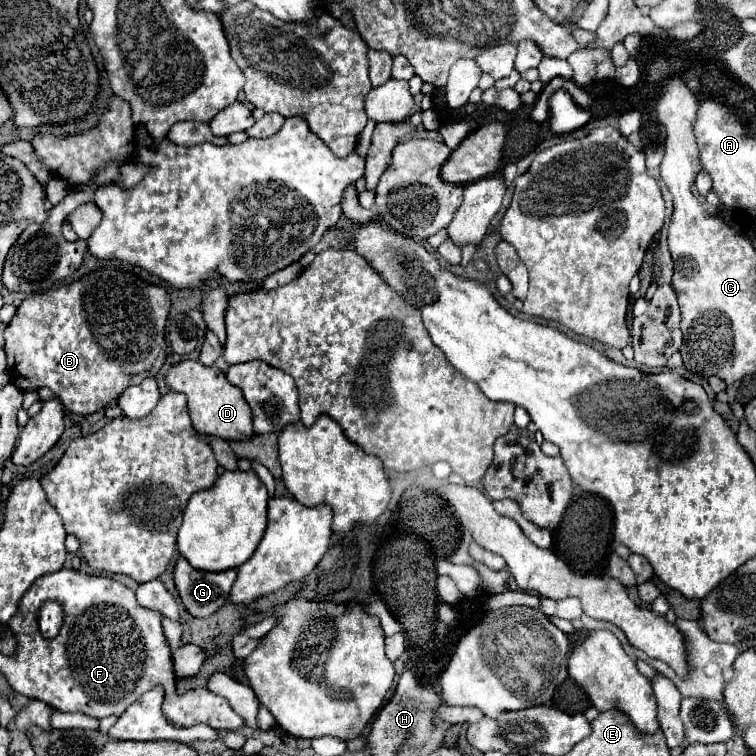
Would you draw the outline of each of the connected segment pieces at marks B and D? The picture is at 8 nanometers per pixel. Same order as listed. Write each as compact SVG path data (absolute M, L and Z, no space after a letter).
M98 268L80 280L50 288L46 294L32 294L22 300L16 316L4 332L8 376L20 390L48 386L72 414L88 416L114 402L128 386L156 376L166 360L166 322L170 296L164 286L150 284L132 272L118 268Z
M180 360L166 372L166 386L174 392L182 392L188 400L188 414L192 418L192 426L210 436L220 436L224 440L246 440L254 434L252 430L252 414L248 402L240 388L228 384L226 374L216 366L204 366L198 360Z

